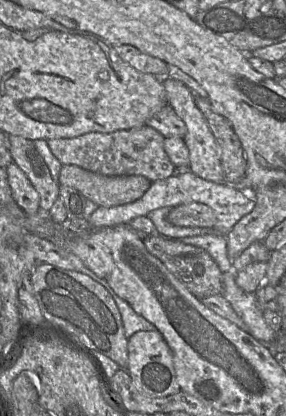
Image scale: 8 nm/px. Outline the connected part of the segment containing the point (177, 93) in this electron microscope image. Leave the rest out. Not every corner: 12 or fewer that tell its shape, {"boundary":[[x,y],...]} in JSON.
{"boundary":[[160,77],[166,103],[186,125],[189,170],[225,183],[221,150],[181,81]]}

